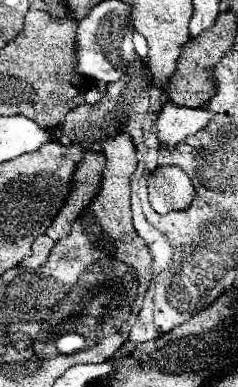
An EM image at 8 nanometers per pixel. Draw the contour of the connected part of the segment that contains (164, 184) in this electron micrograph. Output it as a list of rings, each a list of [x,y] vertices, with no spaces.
[[[159,167],[147,179],[151,207],[159,213],[183,211],[195,199],[195,187],[191,179],[179,167]]]

